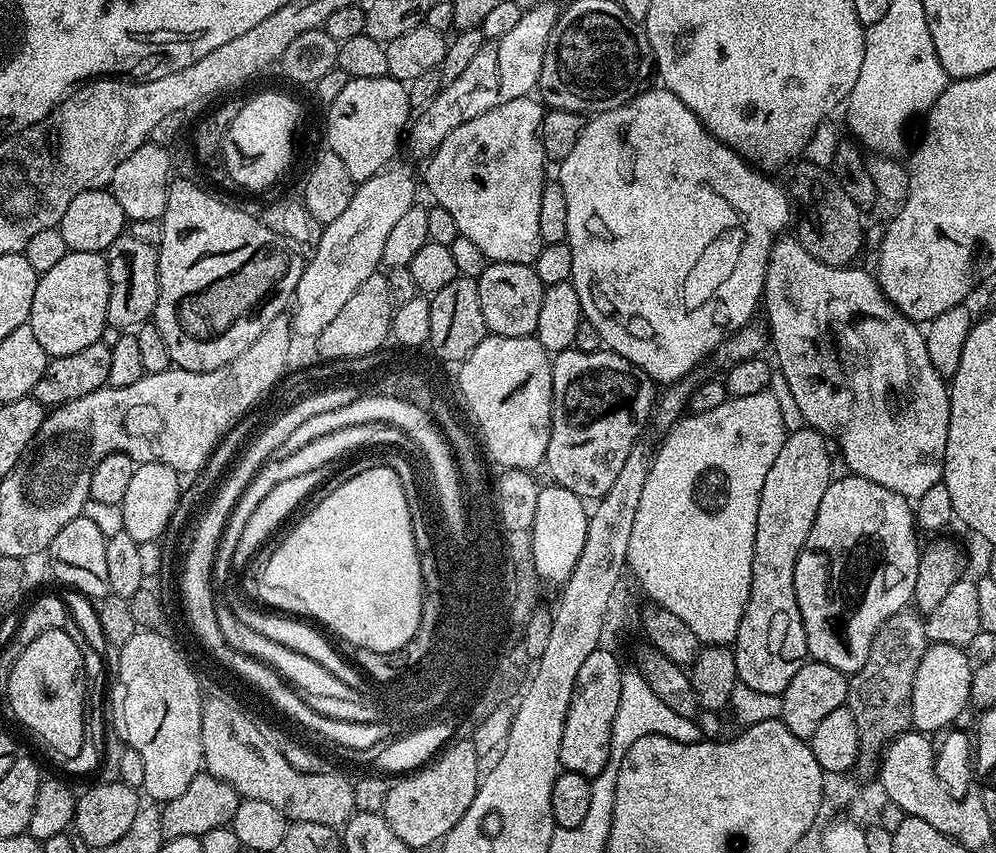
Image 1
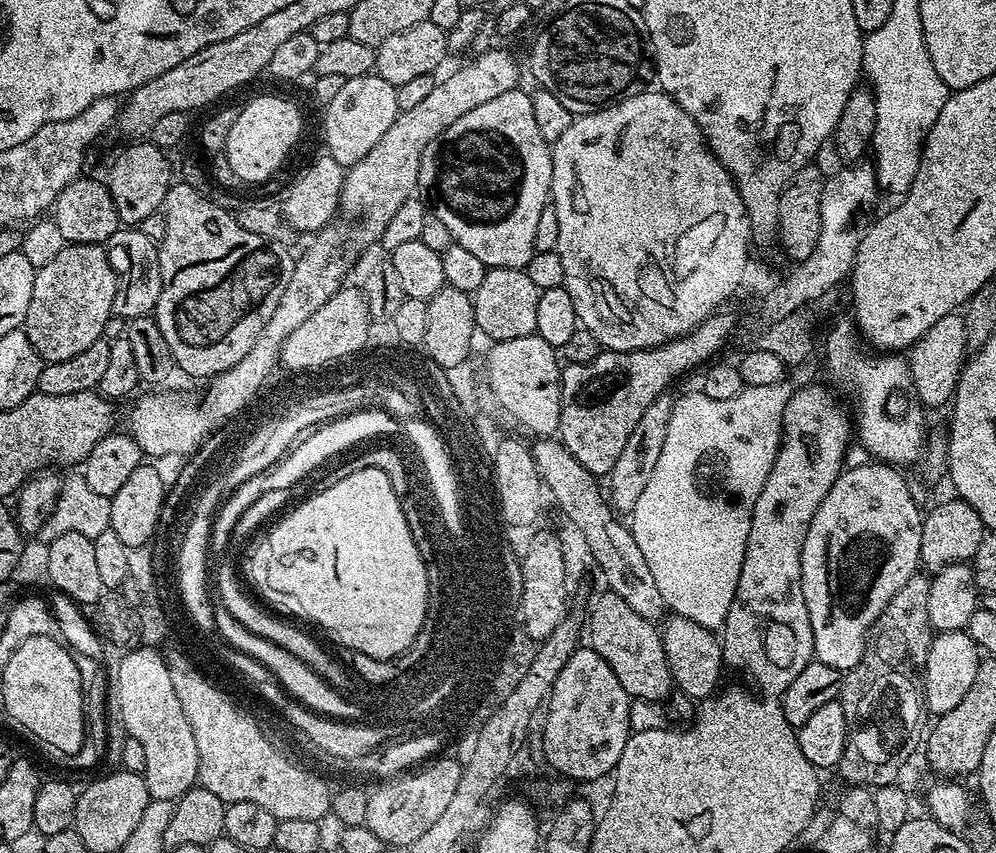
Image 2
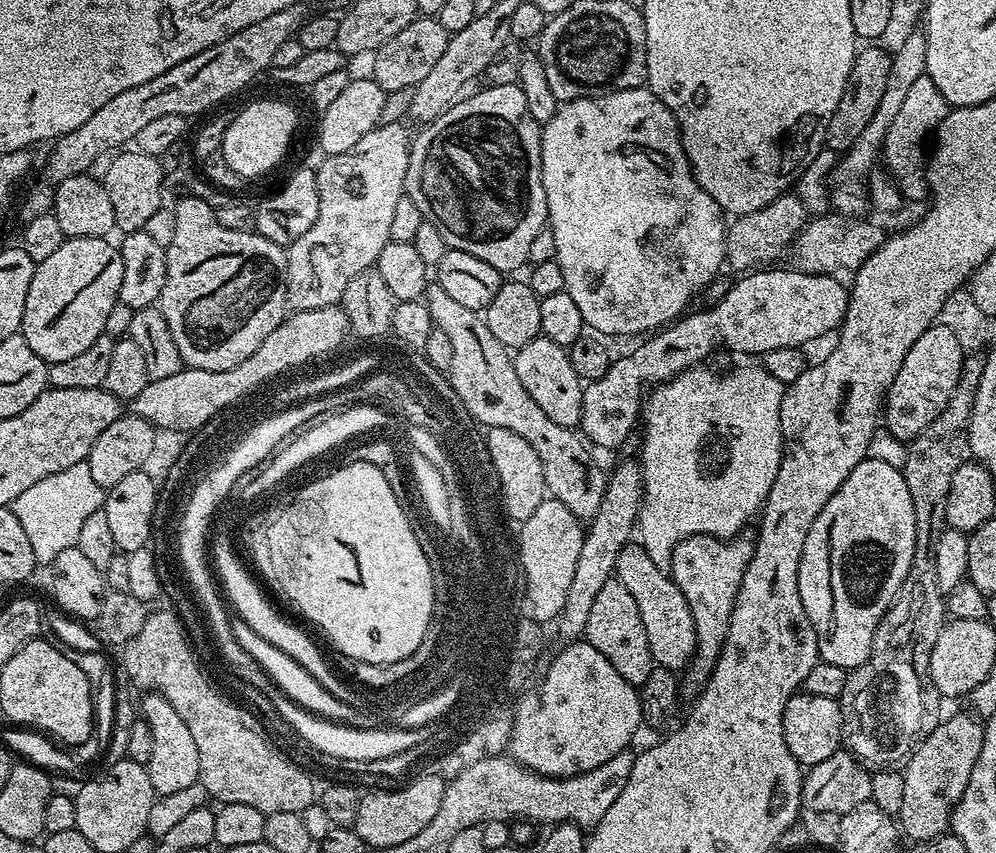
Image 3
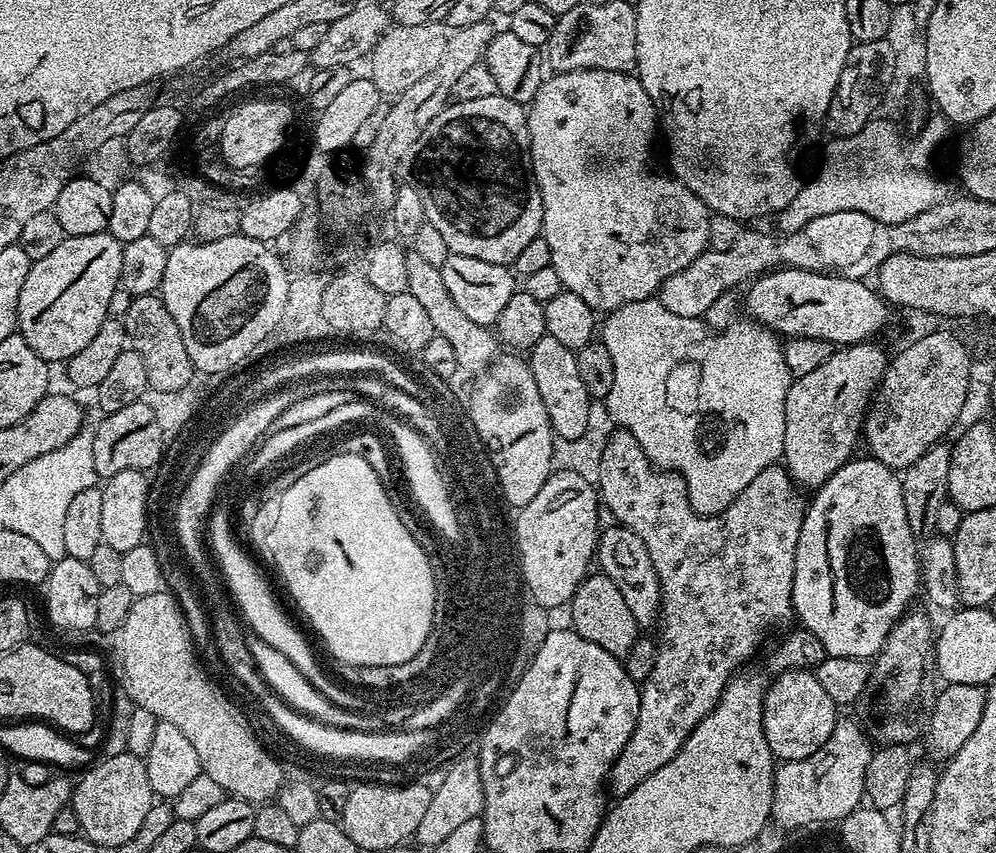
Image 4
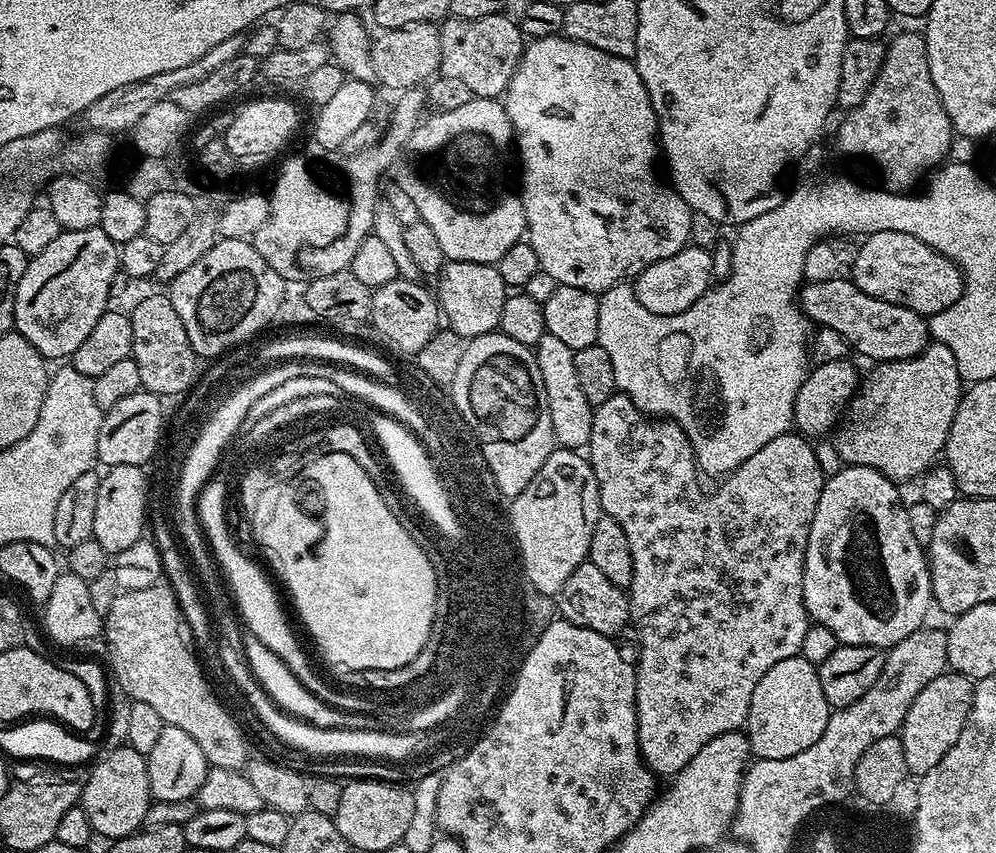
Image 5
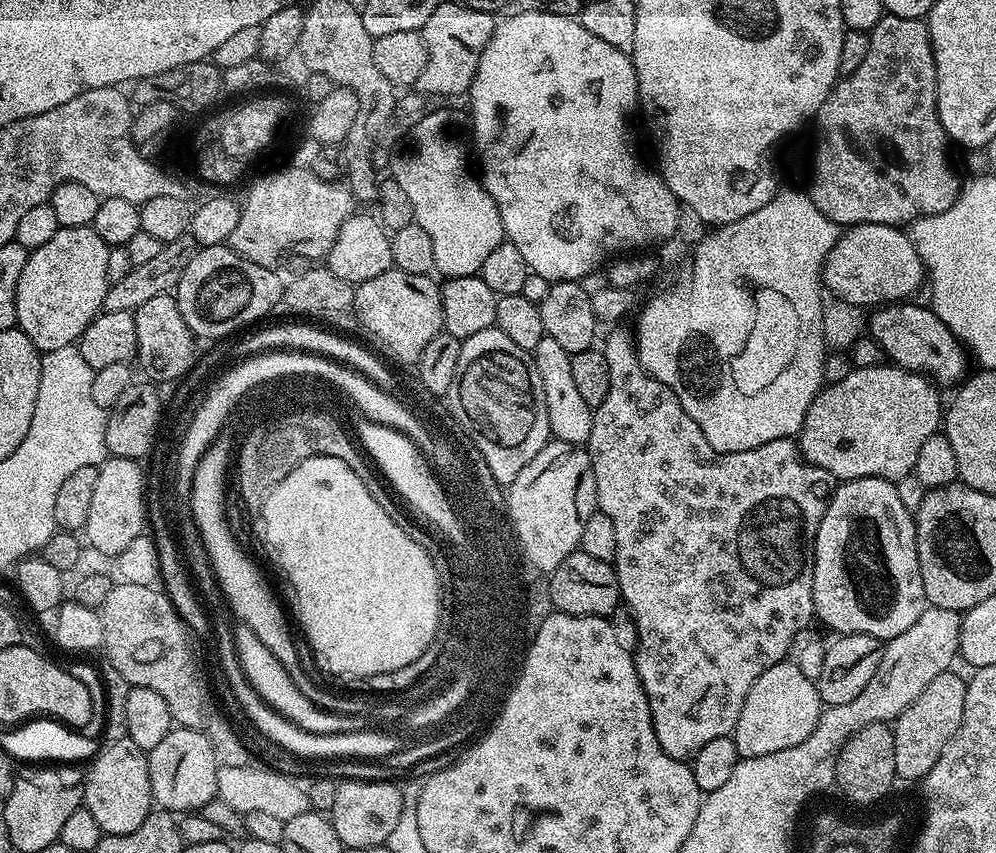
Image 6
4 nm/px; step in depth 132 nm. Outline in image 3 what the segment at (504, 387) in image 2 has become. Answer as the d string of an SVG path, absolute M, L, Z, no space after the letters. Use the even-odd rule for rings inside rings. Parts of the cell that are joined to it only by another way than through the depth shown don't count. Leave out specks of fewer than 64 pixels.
M543 334L536 337L526 346L518 349L514 356L518 382L542 406L546 418L550 422L558 422L558 426L576 428L582 418L582 398L584 397L584 384L578 374L574 374L574 366L570 366L568 349L558 342L550 342Z

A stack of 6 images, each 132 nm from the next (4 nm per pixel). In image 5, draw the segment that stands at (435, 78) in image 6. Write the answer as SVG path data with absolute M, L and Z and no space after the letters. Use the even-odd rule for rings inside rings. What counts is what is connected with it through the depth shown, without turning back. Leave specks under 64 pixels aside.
M495 12L486 18L452 16L445 19L439 29L442 42L439 75L461 81L473 97L482 100L503 97L526 47L526 37L519 23L508 14Z

